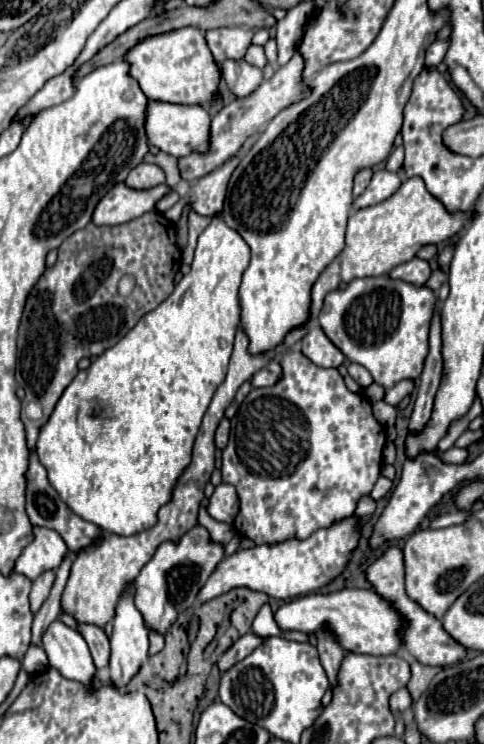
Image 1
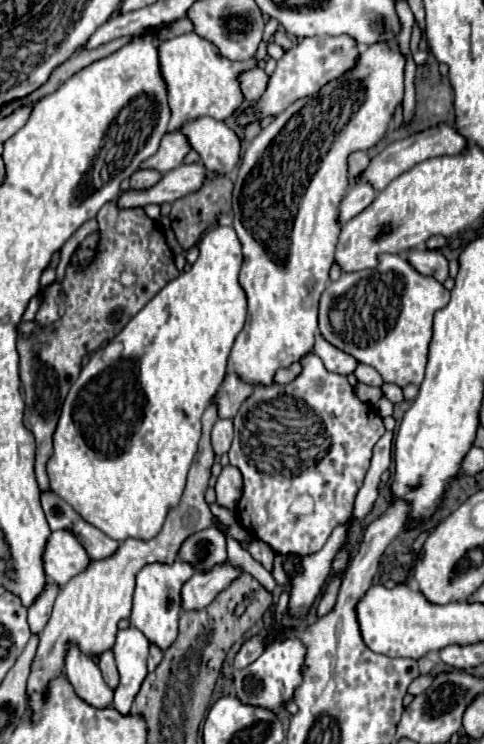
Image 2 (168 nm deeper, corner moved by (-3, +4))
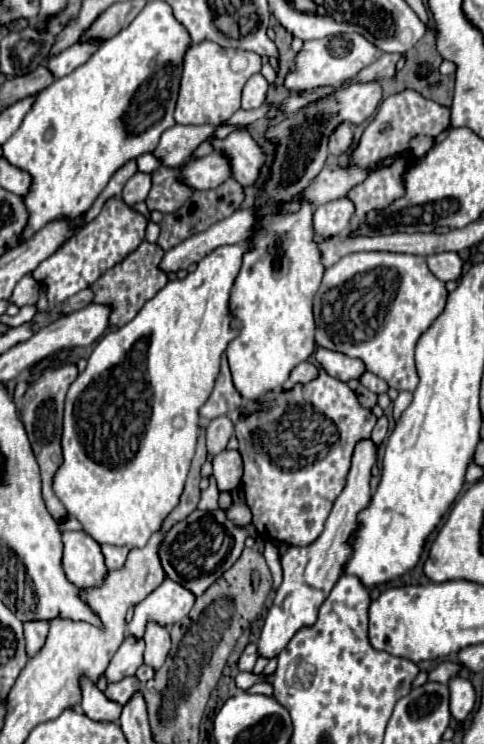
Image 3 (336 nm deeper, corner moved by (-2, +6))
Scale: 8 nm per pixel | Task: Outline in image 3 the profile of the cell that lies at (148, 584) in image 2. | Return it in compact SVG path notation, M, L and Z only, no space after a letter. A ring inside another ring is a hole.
M155 622L147 624L145 636L143 636L147 648L145 648L145 664L153 670L159 670L165 664L165 658L171 650L171 638L169 630L163 626L157 626Z

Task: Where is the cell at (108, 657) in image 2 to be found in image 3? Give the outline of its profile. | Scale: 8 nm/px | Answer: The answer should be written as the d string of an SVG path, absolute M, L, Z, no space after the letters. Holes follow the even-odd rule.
M125 678L117 684L109 684L107 690L105 690L105 696L121 706L125 706L125 702L129 702L129 698L135 694L135 692L141 692L141 682L137 682L137 678Z

